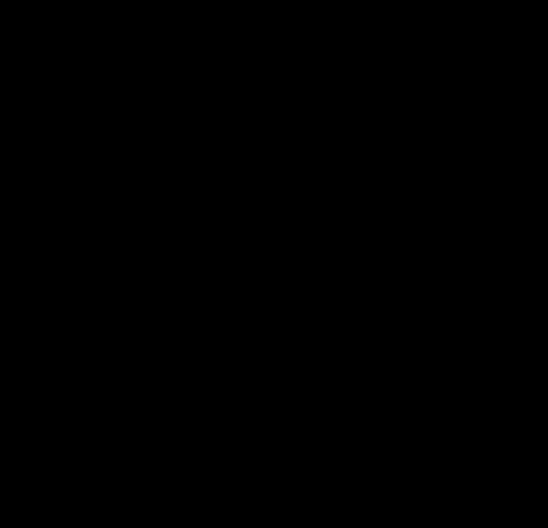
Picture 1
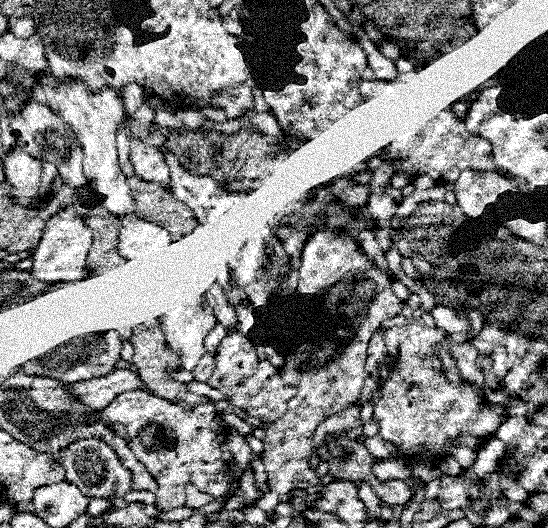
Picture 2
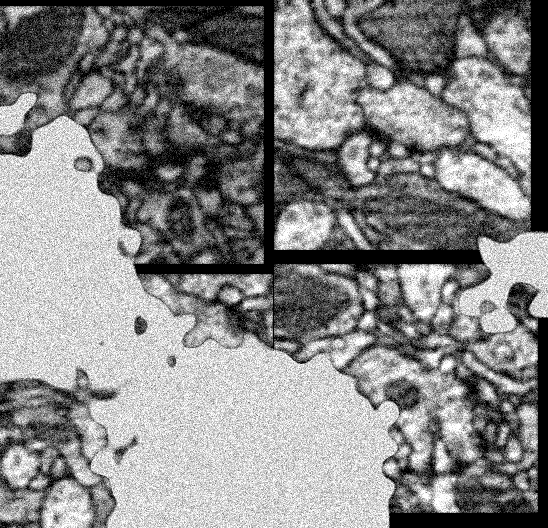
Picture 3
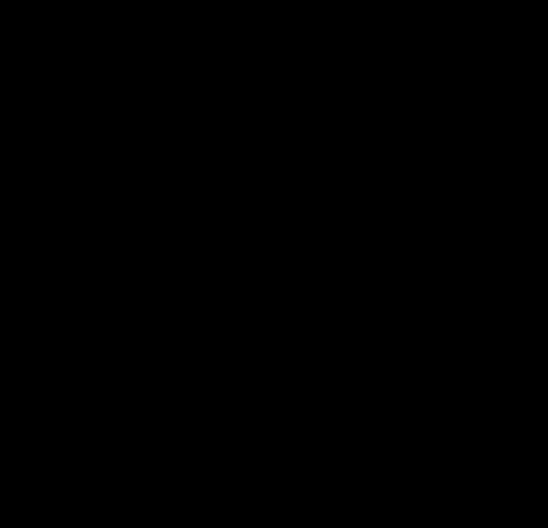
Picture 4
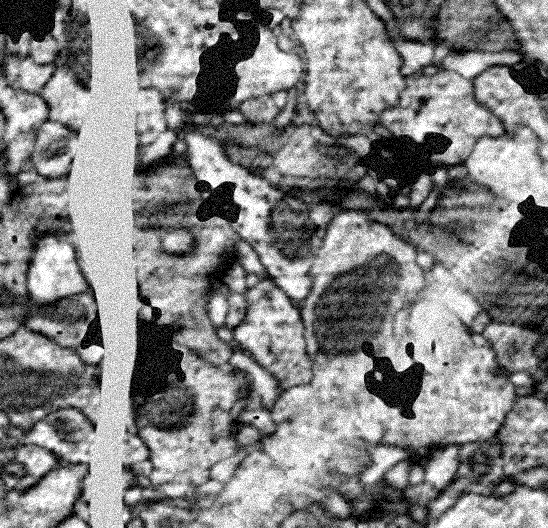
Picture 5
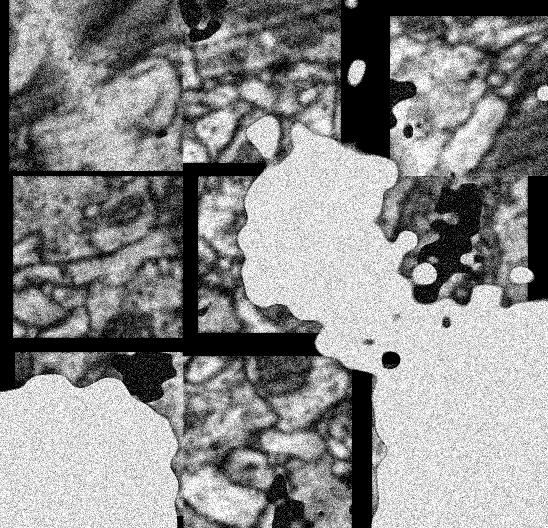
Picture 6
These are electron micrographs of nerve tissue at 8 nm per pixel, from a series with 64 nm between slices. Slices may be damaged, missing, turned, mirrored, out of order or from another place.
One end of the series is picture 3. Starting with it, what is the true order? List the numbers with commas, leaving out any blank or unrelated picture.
3, 2, 5, 6

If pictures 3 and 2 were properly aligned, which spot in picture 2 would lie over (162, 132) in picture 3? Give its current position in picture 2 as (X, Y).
(460, 413)

